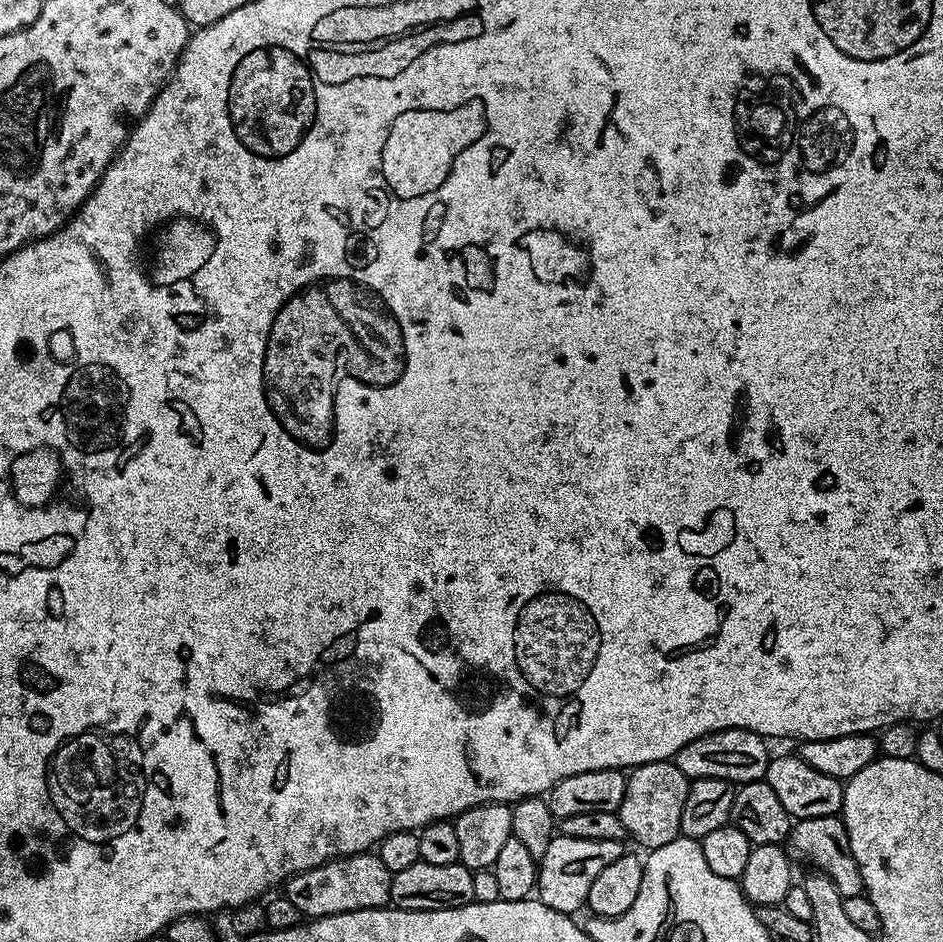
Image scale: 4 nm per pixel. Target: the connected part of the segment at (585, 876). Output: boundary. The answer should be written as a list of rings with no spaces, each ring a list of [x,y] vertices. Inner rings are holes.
[[[559,834],[552,837],[544,857],[538,861],[538,899],[546,906],[565,914],[576,914],[588,903],[590,886],[610,862],[626,854],[624,840],[587,840]]]

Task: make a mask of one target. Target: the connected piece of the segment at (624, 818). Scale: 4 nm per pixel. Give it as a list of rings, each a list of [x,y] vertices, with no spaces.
[[[672,760],[646,762],[627,773],[626,798],[622,798],[619,810],[622,826],[626,826],[628,836],[636,839],[644,847],[651,850],[658,846],[666,846],[666,842],[680,835],[682,822],[682,806],[686,806],[689,779],[678,770]]]

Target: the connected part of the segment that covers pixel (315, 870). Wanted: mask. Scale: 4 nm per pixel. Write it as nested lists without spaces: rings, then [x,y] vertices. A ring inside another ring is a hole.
[[[359,852],[357,856],[341,856],[339,860],[327,860],[322,866],[314,866],[305,872],[295,872],[283,885],[282,896],[292,902],[304,918],[387,908],[392,873],[382,866],[382,858],[378,854]]]

